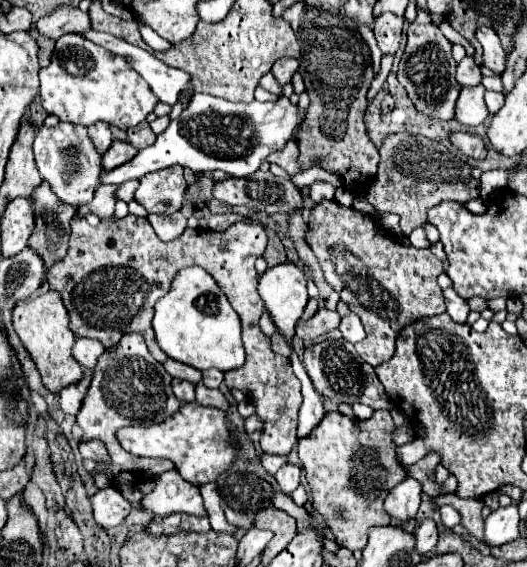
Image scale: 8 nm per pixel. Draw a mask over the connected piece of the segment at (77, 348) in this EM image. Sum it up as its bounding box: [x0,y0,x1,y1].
[72,338,106,368]

